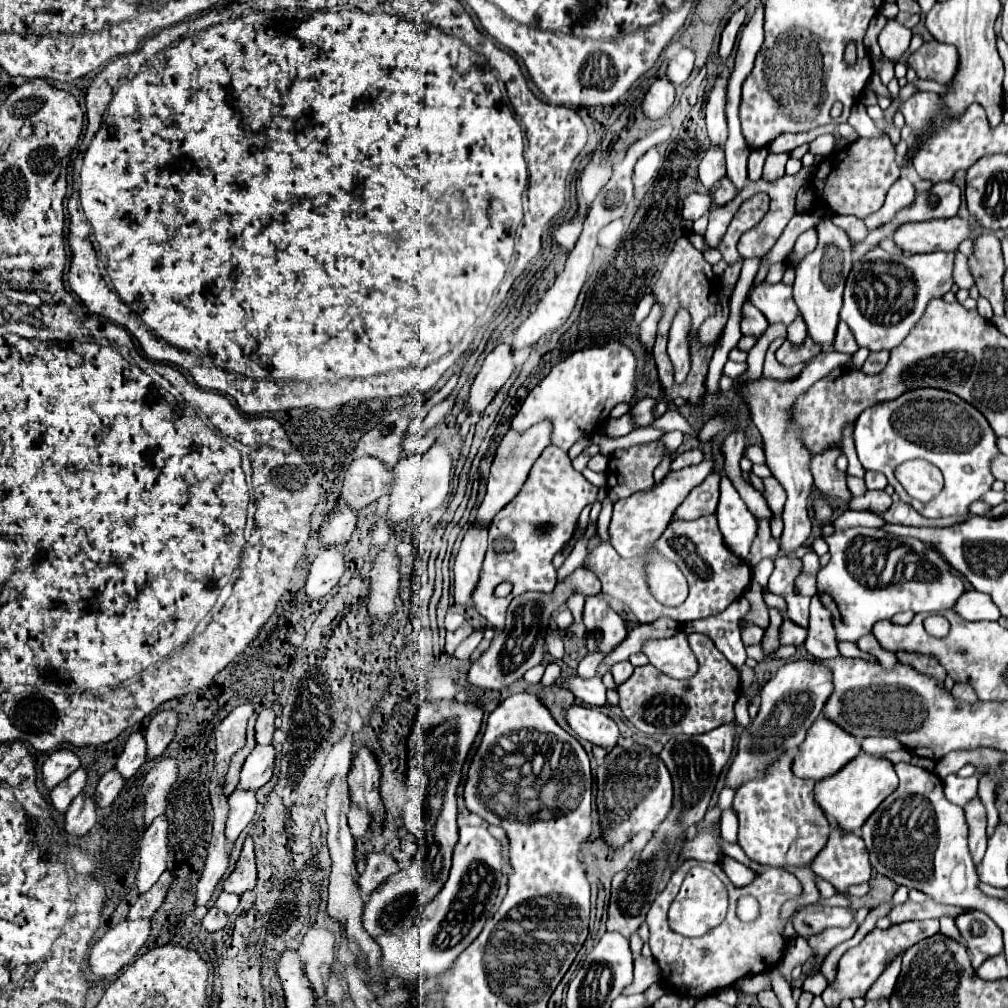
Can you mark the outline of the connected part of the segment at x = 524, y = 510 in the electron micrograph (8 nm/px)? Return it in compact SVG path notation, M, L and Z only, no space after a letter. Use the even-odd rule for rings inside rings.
M538 463L532 465L530 475L528 475L526 483L522 485L520 493L498 513L496 521L492 521L490 531L488 531L488 551L486 551L486 559L484 559L482 573L480 573L480 585L476 587L476 593L474 593L474 607L478 609L480 615L484 615L488 619L488 623L492 627L498 627L498 629L504 627L506 611L508 611L508 605L514 597L518 597L526 591L542 591L542 593L552 593L554 591L554 587L556 587L556 569L552 565L552 557L558 551L562 551L562 547L572 539L574 525L576 525L576 519L578 519L580 511L586 505L594 503L596 493L598 493L598 487L588 483L582 477L582 473L572 469L572 465L538 465ZM540 523L550 523L552 525L548 535L540 537L536 533L536 527ZM502 581L510 581L514 585L514 589L508 597L500 599L500 597L494 595L494 589Z

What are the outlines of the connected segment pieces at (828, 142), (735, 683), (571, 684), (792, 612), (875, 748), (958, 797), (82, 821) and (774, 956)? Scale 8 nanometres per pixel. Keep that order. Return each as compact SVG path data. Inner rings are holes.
M824 134L817 137L809 144L809 152L814 155L829 156L835 150L835 138L833 135Z
M702 633L690 635L690 647L698 659L698 671L690 679L676 681L660 673L654 665L636 667L632 677L618 685L620 703L624 717L646 735L696 735L708 733L734 719L734 703L740 695L738 669L714 647L712 639Z
M566 675L556 681L558 685L566 687L576 699L580 699L586 705L600 707L606 703L606 687L600 679L582 679L580 675Z
M788 595L788 619L807 629L809 623L810 597L800 597L800 595Z
M866 737L866 739L862 739L862 751L870 753L870 755L884 755L884 753L900 751L900 749L904 749L904 745L894 737Z
M948 775L944 779L944 791L948 801L964 807L966 803L970 803L976 793L978 793L978 777L958 777L958 775Z
M80 793L66 811L66 831L76 837L88 833L96 823L96 809L98 805L94 797Z
M686 859L678 867L678 871L672 875L672 879L664 887L664 891L656 897L656 901L652 903L652 909L648 911L648 917L646 917L646 923L650 927L650 949L652 949L652 955L654 955L656 963L660 965L660 973L664 975L662 983L670 983L668 987L678 989L678 985L674 985L676 983L675 977L677 976L676 978L679 979L684 974L684 990L672 991L678 995L694 997L694 999L704 999L708 995L714 995L722 987L734 985L738 979L742 979L746 975L754 975L754 973L774 969L778 965L784 949L786 949L786 939L782 937L784 923L778 917L780 907L784 905L784 901L800 895L800 891L802 891L800 881L784 869L764 869L764 873L760 877L756 877L750 885L736 887L726 877L726 873L722 873L718 863L702 863L702 861L696 861L696 859ZM696 865L700 865L700 867L712 865L712 873L718 875L718 879L728 889L730 907L728 907L728 915L726 915L722 925L708 931L704 937L686 939L686 937L680 937L678 933L674 933L668 927L668 917L666 915L668 915L668 907L674 901L686 873ZM744 895L760 895L760 915L754 921L748 921L748 923L742 921L736 915L736 903Z

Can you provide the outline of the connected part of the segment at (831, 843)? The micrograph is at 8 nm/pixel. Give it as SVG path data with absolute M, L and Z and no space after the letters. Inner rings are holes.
M830 821L832 833L820 857L812 863L812 871L830 881L838 893L846 893L850 885L858 885L870 879L870 861L864 849L864 841L856 833L842 831L836 821Z

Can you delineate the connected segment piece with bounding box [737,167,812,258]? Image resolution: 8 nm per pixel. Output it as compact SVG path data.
M802 167L796 175L785 174L784 177L780 178L780 181L774 181L774 183L758 181L758 183L756 183L758 191L770 195L770 205L766 215L762 217L762 221L760 221L758 225L754 225L752 229L748 229L748 231L742 235L742 241L745 242L739 242L737 245L737 249L742 257L762 258L770 249L772 249L772 245L778 241L780 233L784 231L784 227L788 225L788 221L792 219L792 215L796 213L795 200L798 190L806 185L811 178L812 167Z

